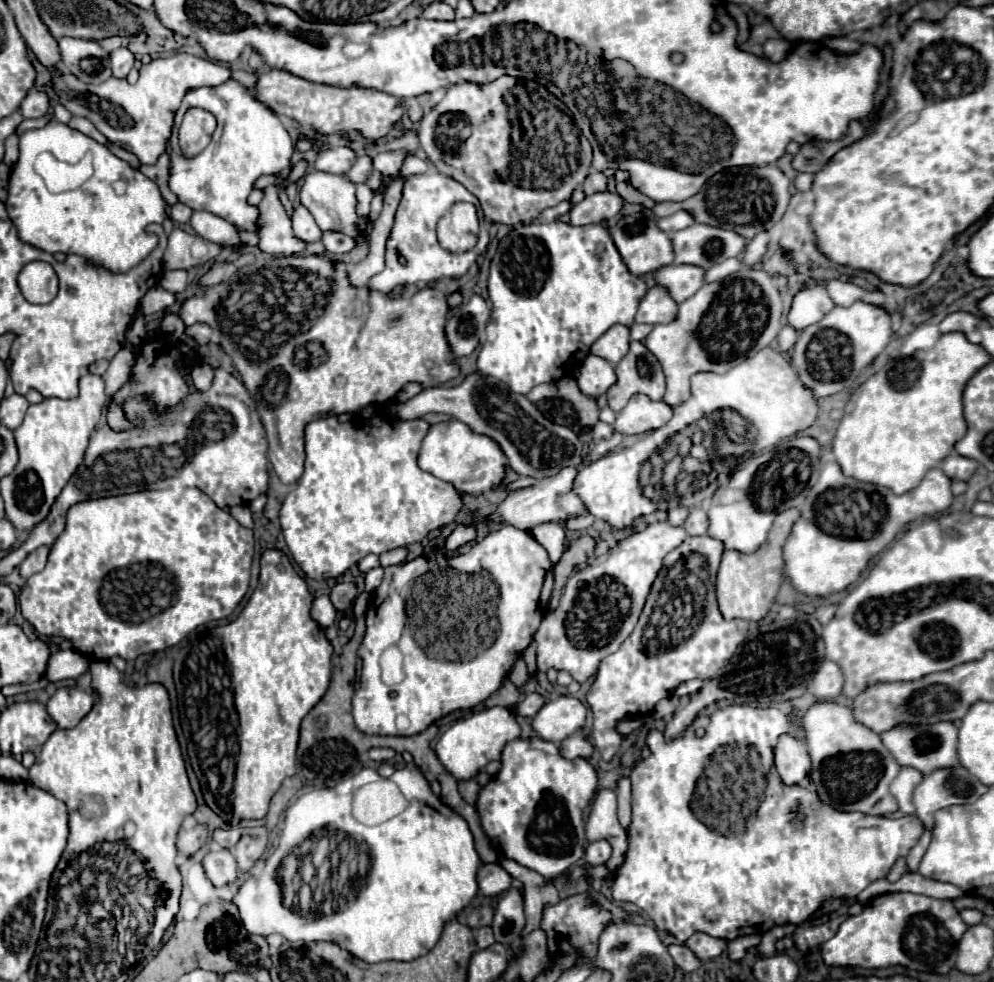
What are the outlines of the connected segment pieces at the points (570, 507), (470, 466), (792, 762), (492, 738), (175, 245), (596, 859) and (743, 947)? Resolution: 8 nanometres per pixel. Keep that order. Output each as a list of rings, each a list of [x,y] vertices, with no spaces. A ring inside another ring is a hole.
[[[566,467],[566,469],[562,469],[562,473],[558,473],[554,477],[540,479],[540,483],[536,483],[532,487],[512,491],[496,507],[496,511],[490,513],[490,515],[486,515],[482,521],[506,523],[506,525],[512,525],[512,527],[522,529],[522,531],[532,531],[534,527],[538,527],[542,523],[562,523],[568,517],[586,515],[586,509],[582,509],[582,501],[578,501],[578,497],[572,493],[572,481],[574,481],[574,477],[576,477],[576,469],[574,467]]]
[[[450,419],[430,427],[430,433],[422,441],[418,465],[424,471],[436,475],[438,479],[452,483],[460,493],[480,495],[502,483],[506,457],[498,449],[498,445],[494,445],[494,441],[474,433],[466,423],[458,419]]]
[[[782,735],[776,749],[776,769],[786,785],[800,783],[804,777],[808,777],[812,761],[806,749],[804,739],[796,739],[792,735]]]
[[[492,707],[484,709],[480,713],[474,713],[458,723],[454,723],[436,743],[436,755],[440,757],[440,763],[446,767],[446,771],[456,781],[472,779],[480,769],[484,769],[490,761],[500,759],[500,753],[506,743],[516,739],[520,735],[520,725],[516,723],[516,717],[512,709],[508,707]]]
[[[174,229],[168,237],[168,249],[164,253],[164,269],[184,269],[190,271],[196,265],[202,265],[210,259],[214,259],[220,253],[220,245],[204,243],[204,249],[208,251],[200,251],[200,237],[198,235],[188,235],[182,229]],[[194,245],[198,245],[198,255],[194,255]]]
[[[594,841],[586,847],[586,863],[588,865],[604,865],[612,855],[612,847],[608,841]]]
[[[746,935],[728,941],[728,957],[734,961],[740,961],[746,955],[750,947],[757,947],[761,942],[761,935]]]

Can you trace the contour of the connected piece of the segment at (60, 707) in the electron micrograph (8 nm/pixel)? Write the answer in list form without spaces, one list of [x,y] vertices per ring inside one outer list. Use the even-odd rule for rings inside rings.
[[[76,687],[58,689],[46,703],[50,717],[58,723],[60,729],[74,729],[90,713],[92,707],[92,695]]]

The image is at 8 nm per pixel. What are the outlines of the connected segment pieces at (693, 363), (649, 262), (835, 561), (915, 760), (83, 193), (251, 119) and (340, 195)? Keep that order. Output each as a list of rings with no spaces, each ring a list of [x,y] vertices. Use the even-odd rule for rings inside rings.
[[[740,269],[724,281],[702,285],[690,299],[678,305],[678,317],[668,325],[656,325],[644,345],[660,361],[666,375],[664,403],[678,407],[690,397],[690,377],[702,371],[726,373],[736,363],[770,345],[782,329],[782,299],[764,271]]]
[[[632,213],[632,215],[624,215],[618,219],[618,223],[614,225],[614,229],[610,231],[616,249],[622,255],[622,261],[626,263],[628,271],[632,275],[644,275],[644,273],[652,273],[664,265],[670,265],[674,261],[674,253],[672,253],[672,245],[670,245],[670,237],[658,229],[656,221],[650,219],[644,213]]]
[[[828,463],[828,467],[820,473],[818,483],[806,495],[802,517],[794,523],[784,545],[784,573],[792,587],[810,597],[828,597],[844,591],[860,579],[862,571],[868,567],[868,561],[878,555],[904,529],[906,523],[924,515],[936,515],[952,505],[954,497],[950,483],[952,481],[940,469],[930,469],[916,489],[898,497],[890,493],[890,489],[846,479],[842,477],[838,463]],[[828,535],[842,539],[860,537],[868,539],[868,545],[826,545],[824,537]]]
[[[940,721],[938,725],[898,725],[898,729],[890,729],[890,733],[882,733],[882,743],[886,749],[890,749],[892,757],[904,767],[914,767],[922,775],[928,775],[936,769],[944,767],[954,767],[958,765],[958,753],[956,753],[956,743],[958,743],[958,729],[950,721]]]
[[[50,121],[42,129],[30,129],[22,133],[20,137],[20,157],[18,163],[12,167],[10,173],[10,187],[8,187],[8,199],[6,199],[6,211],[10,221],[18,229],[20,241],[48,251],[48,253],[66,253],[66,255],[80,255],[84,257],[90,265],[108,269],[110,273],[126,273],[132,267],[136,267],[154,247],[156,247],[156,237],[146,237],[146,227],[150,223],[164,223],[166,219],[166,201],[162,199],[158,187],[154,181],[144,177],[138,169],[132,169],[126,161],[118,159],[108,151],[106,145],[96,143],[94,139],[86,137],[84,133],[70,129],[64,123]],[[40,153],[52,153],[58,161],[74,161],[82,159],[86,153],[92,153],[92,165],[94,165],[94,175],[78,189],[74,191],[64,191],[64,193],[50,193],[42,181],[42,177],[36,175],[34,171],[34,161]]]
[[[230,79],[226,85],[218,85],[218,89],[194,89],[194,93],[186,93],[174,119],[170,137],[170,189],[178,195],[178,201],[190,209],[206,209],[234,223],[236,227],[258,233],[260,211],[256,205],[248,203],[248,195],[258,177],[280,173],[284,167],[288,167],[292,151],[294,143],[278,115],[268,105],[258,101],[242,83]],[[194,107],[214,113],[218,119],[218,129],[204,151],[200,151],[196,157],[188,157],[180,149],[178,129],[186,111]]]
[[[322,171],[308,173],[304,177],[304,185],[300,187],[300,201],[312,213],[312,217],[316,219],[318,227],[324,233],[326,231],[338,231],[338,233],[344,233],[352,239],[358,239],[362,217],[356,213],[356,205],[358,205],[356,187],[346,177],[332,175],[332,173],[322,173]]]

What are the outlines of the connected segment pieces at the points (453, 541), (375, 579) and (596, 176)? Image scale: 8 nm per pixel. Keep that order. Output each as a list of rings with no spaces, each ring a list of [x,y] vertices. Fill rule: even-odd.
[[[460,523],[452,529],[452,533],[446,537],[444,541],[444,549],[446,551],[454,551],[458,547],[462,547],[464,543],[468,541],[474,541],[478,535],[476,535],[476,523]]]
[[[376,567],[376,569],[370,569],[366,573],[366,591],[368,593],[374,593],[378,589],[378,585],[382,583],[384,579],[384,569],[382,567]]]
[[[600,171],[590,173],[590,175],[586,177],[586,181],[582,183],[582,191],[584,191],[586,195],[592,195],[592,193],[604,191],[604,189],[606,189],[606,175],[600,173]]]

